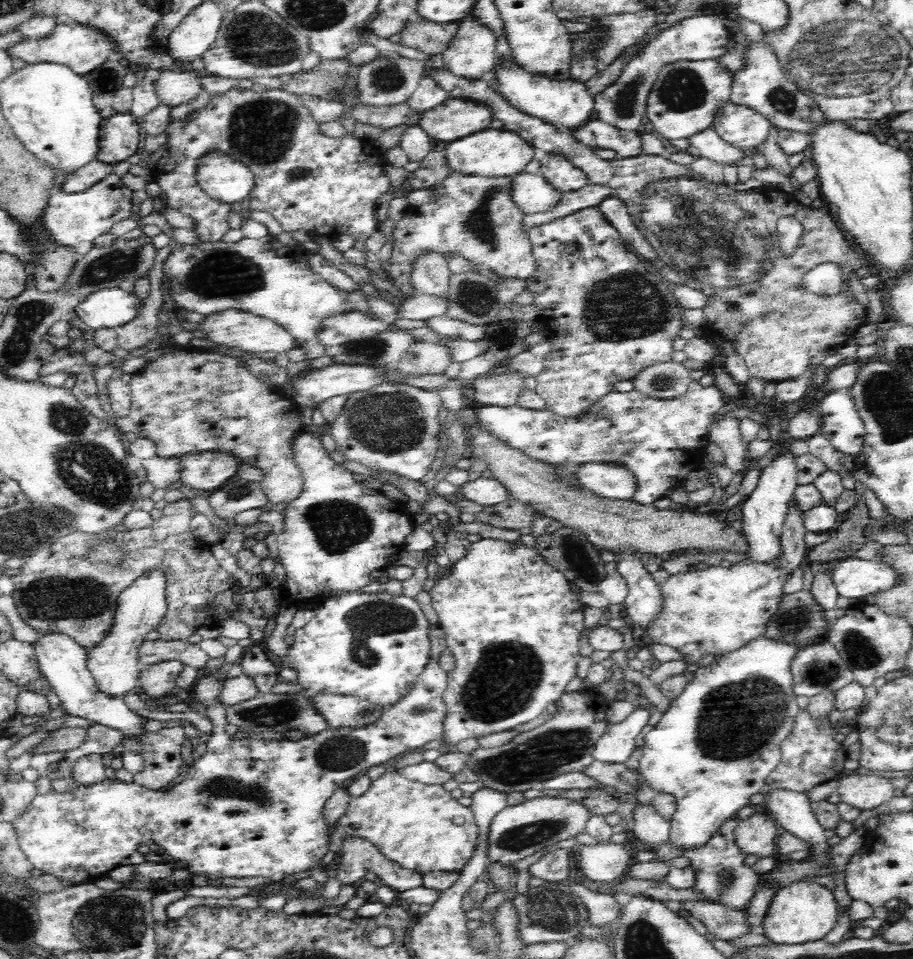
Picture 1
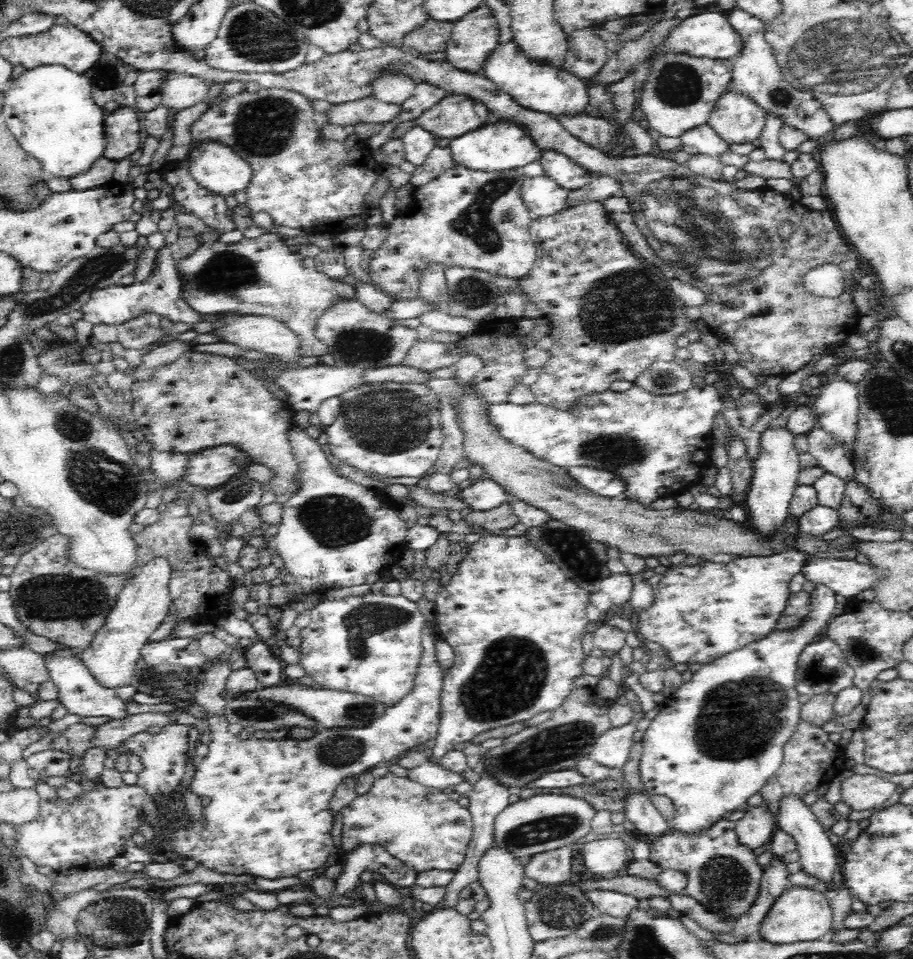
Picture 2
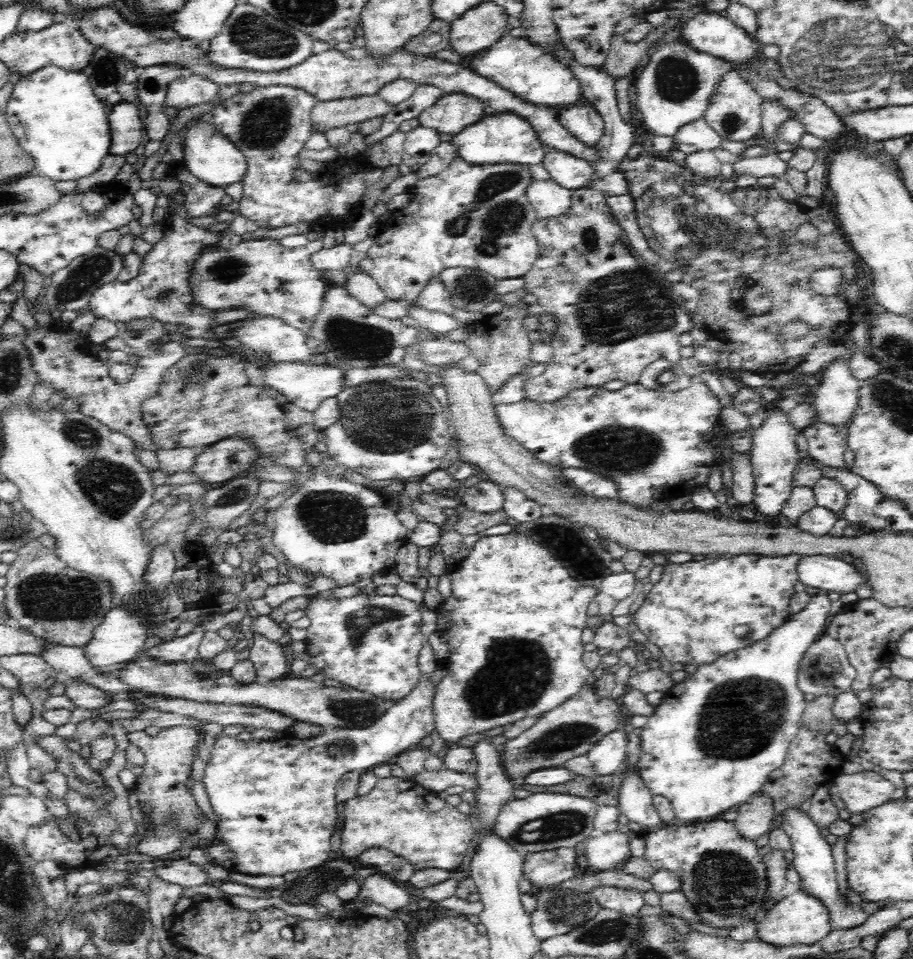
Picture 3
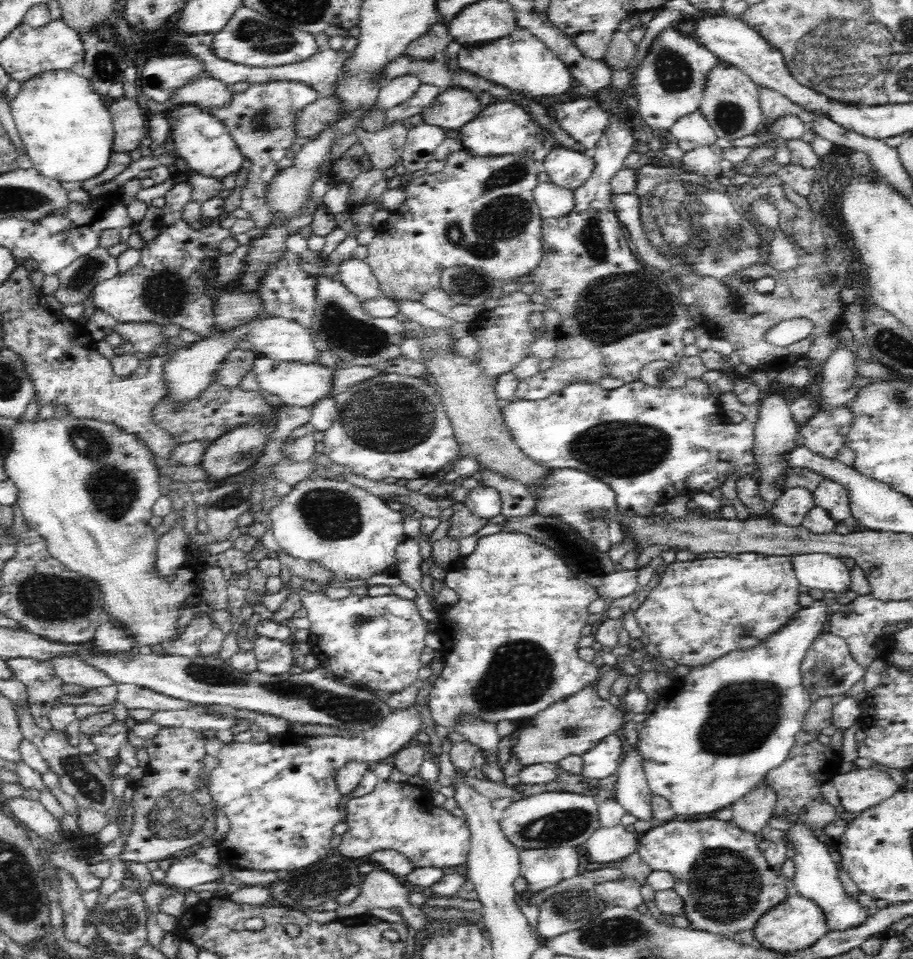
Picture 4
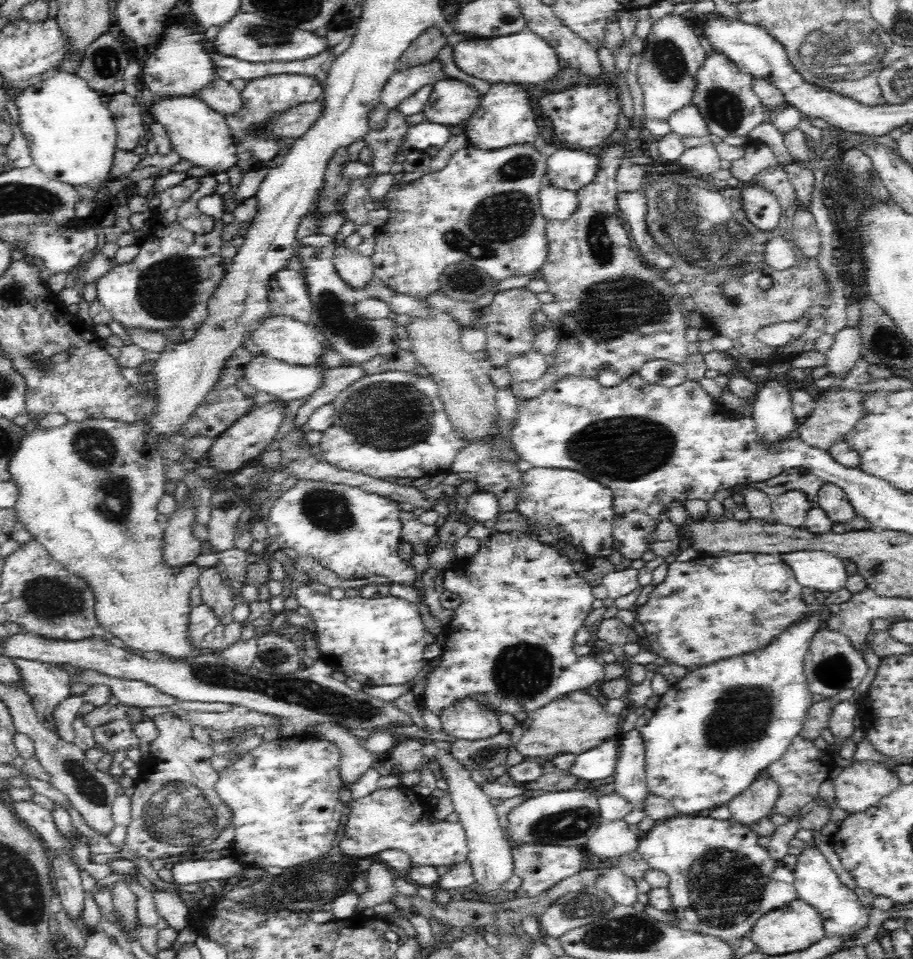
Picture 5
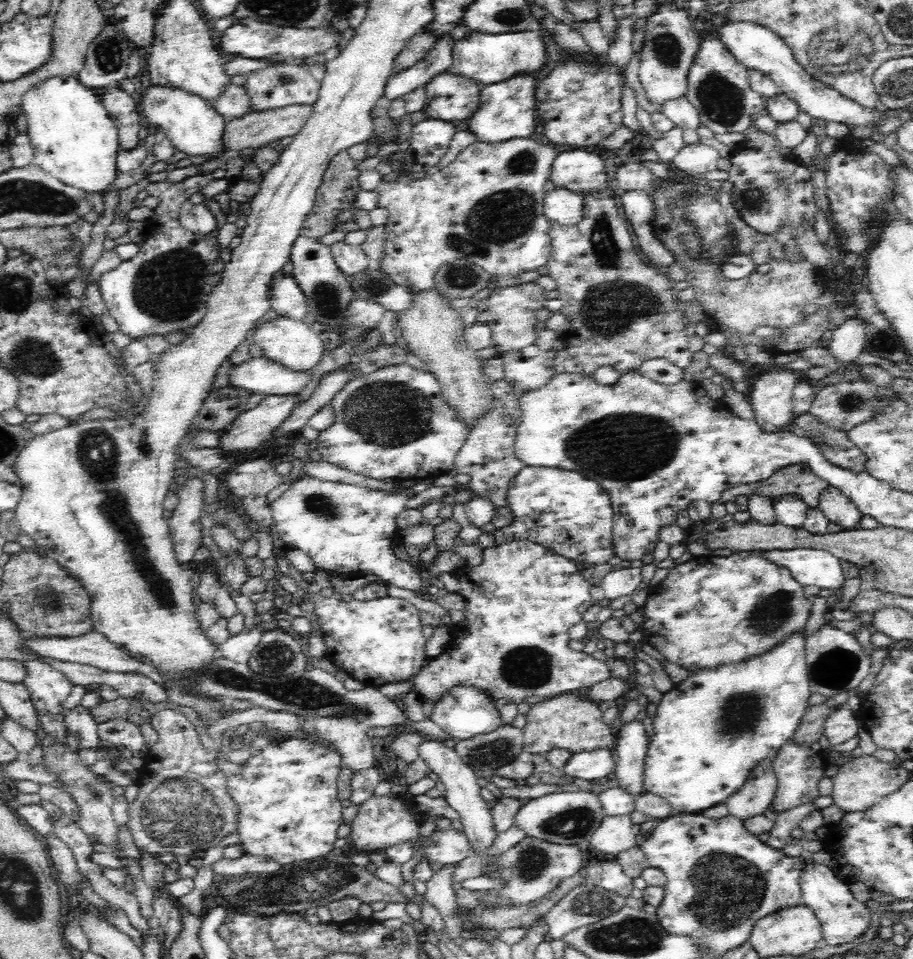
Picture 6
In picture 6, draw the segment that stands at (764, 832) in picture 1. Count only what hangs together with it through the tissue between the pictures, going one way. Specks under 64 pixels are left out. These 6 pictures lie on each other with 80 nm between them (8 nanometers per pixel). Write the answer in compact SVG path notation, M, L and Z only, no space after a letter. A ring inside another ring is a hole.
M764 761L756 766L746 785L728 798L725 804L729 815L748 821L763 816L772 806L777 794L777 779L772 771L772 761Z

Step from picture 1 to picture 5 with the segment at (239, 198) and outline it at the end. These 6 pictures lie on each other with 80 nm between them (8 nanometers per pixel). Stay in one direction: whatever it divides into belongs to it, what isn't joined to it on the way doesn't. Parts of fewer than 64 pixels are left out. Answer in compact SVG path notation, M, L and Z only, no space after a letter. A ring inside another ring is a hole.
M154 96L152 103L146 110L147 119L156 119L168 131L173 150L198 168L206 168L211 175L218 172L228 172L238 164L240 149L233 139L230 127L223 114L212 110L206 103L196 96L176 96L161 100Z

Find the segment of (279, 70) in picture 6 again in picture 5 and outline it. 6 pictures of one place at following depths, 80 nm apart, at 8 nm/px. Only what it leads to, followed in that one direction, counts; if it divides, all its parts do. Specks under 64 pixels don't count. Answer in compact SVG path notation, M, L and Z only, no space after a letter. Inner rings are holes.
M283 75L282 77L262 78L248 81L241 92L241 105L234 112L223 115L238 148L244 152L250 152L256 158L258 167L268 168L268 164L274 158L283 156L287 148L282 136L266 132L266 124L272 118L280 118L290 108L300 106L305 102L314 102L321 96L323 96L321 86L306 77Z

